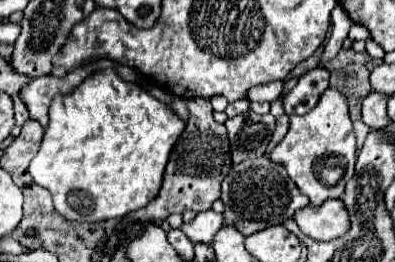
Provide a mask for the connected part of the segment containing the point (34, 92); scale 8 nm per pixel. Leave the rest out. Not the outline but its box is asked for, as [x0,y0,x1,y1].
[20,68,84,128]

